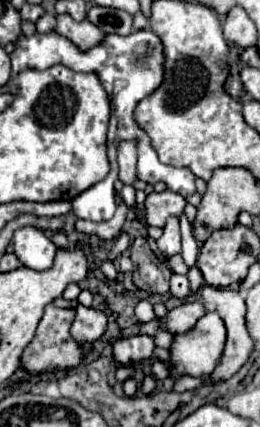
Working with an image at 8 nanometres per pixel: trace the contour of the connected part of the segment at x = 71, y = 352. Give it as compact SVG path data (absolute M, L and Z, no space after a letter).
M49 304L45 308L45 314L37 326L37 332L35 332L31 344L25 348L25 354L21 358L21 362L29 374L39 374L45 370L55 370L55 368L61 368L61 370L75 368L81 362L81 358L85 356L85 352L91 350L89 344L77 344L71 338L69 328L71 328L73 318L75 318L75 310L71 310L71 308L61 310L55 304Z

